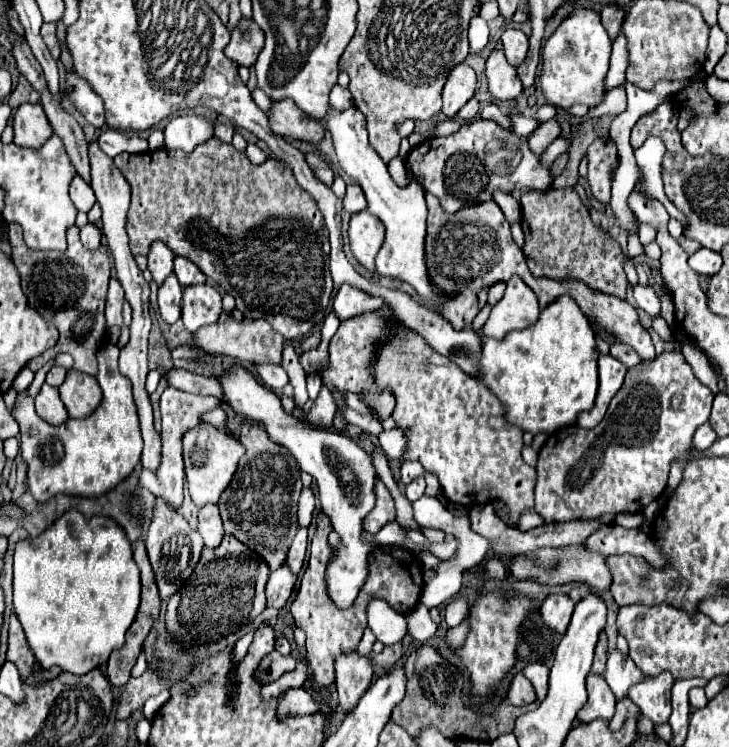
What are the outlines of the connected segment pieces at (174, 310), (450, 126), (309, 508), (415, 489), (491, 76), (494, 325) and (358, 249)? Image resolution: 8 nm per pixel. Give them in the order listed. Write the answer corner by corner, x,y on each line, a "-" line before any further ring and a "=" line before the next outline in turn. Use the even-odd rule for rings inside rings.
170,274
158,288
158,306
160,316
166,324
174,324
180,320
180,304
182,304
182,286
174,274
=
447,119
442,123
437,124
435,128
435,137
448,136
460,128
460,124
454,119
=
304,488
302,490
302,496
300,496
300,502
298,502
298,522
300,522
300,526
308,528
312,524
314,510
316,510
314,494
312,494
310,488
=
418,476
416,480
412,480
412,482
406,486
406,492
404,492
404,496
406,496
410,502
414,502
414,500
418,500
418,498
424,494
424,488
426,488
424,476
=
494,50
486,60
486,78
490,94
498,100
514,100
522,92
522,84
516,76
516,68
508,64
502,50
=
512,276
506,284
504,298
492,308
484,334
496,340
502,340
510,330
524,330
538,320
540,308
536,294
518,278
=
368,210
358,212
350,220
350,248
356,260
370,272
374,272
374,258
382,246
384,240
384,228
382,222
370,214

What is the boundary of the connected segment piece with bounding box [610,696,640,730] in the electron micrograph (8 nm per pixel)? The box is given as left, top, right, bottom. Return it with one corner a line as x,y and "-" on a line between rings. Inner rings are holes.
628,696
622,698
622,700
618,700
618,704
616,704
616,714
614,714
614,718
610,720
610,728
612,728
612,730
622,728
624,720
626,720
628,716
636,716
638,712
640,712
638,706
636,706

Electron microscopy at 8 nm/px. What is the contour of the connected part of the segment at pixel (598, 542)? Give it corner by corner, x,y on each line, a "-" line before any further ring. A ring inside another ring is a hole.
610,524
608,528
600,528
596,534
592,534
586,540
586,546
602,552
604,556
612,556
612,554
640,556
654,568
658,566
664,568
666,564
670,564
670,560
666,560
666,556
658,552
650,536
642,534
640,530
626,530
616,524

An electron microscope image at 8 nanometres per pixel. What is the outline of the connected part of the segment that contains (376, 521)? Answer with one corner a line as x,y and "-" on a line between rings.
382,482
376,484
376,506
374,510
366,516
364,520
364,528
368,528
368,532
378,532
384,524
392,522
396,518
396,510
394,510
394,500
390,496
390,492
386,490
386,486

